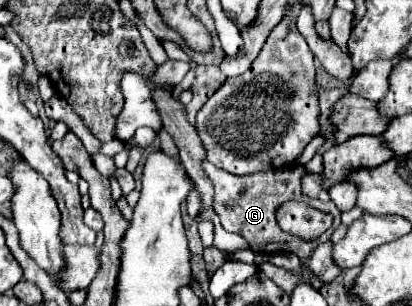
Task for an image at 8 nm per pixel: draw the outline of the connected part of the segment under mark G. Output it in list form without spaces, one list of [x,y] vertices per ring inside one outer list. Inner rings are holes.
[[[203,159],[203,171],[205,175],[211,179],[213,187],[215,187],[215,195],[213,195],[213,211],[219,215],[221,219],[221,225],[225,227],[225,231],[231,231],[231,233],[239,233],[243,235],[249,245],[261,253],[279,253],[279,251],[289,251],[289,253],[295,253],[299,259],[305,259],[309,257],[315,247],[319,243],[324,243],[330,240],[331,235],[335,229],[341,223],[341,211],[335,209],[335,205],[329,201],[329,203],[321,203],[317,199],[309,199],[301,193],[301,177],[303,177],[303,167],[295,167],[295,169],[279,169],[279,171],[265,171],[265,173],[255,173],[255,175],[243,175],[243,177],[237,177],[237,175],[231,175],[223,169],[217,169],[215,165],[211,165],[207,159]],[[241,189],[247,189],[243,195],[241,195]],[[285,201],[309,201],[311,207],[319,209],[319,211],[327,211],[333,215],[333,225],[329,229],[319,235],[317,239],[313,241],[305,241],[301,237],[295,237],[295,235],[287,235],[277,219],[275,219],[275,211],[277,207],[281,207]]]

